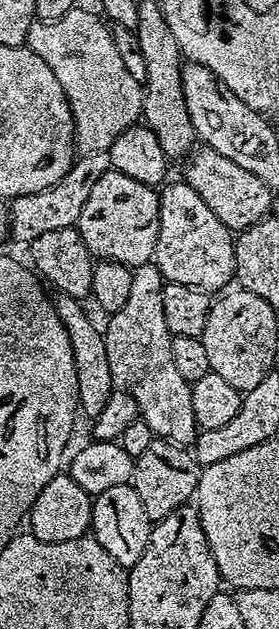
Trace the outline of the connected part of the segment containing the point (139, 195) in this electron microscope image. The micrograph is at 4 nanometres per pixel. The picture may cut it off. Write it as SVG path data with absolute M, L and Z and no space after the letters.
M110 170L95 183L87 204L83 204L83 212L79 212L77 231L83 236L83 244L92 252L94 259L107 262L118 262L130 268L147 266L153 262L155 244L159 236L160 193L147 184L139 184L139 180L131 180L131 176L123 176L123 172Z

